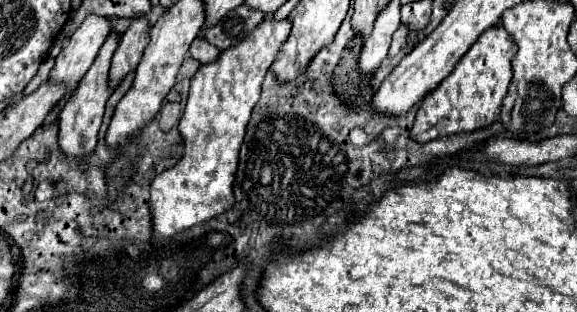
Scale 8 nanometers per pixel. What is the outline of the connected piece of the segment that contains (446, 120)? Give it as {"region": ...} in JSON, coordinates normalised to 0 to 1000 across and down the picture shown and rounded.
{"region":[[[873,87],[842,93],[818,144],[818,157],[787,215],[783,240],[776,240],[745,304],[735,311],[721,362],[711,439],[721,458],[742,458],[759,439],[818,426],[849,407],[867,375],[870,324],[887,260],[887,189],[891,189],[891,170],[884,170],[887,151],[894,170],[894,144],[887,138],[887,119],[877,106]]]}

